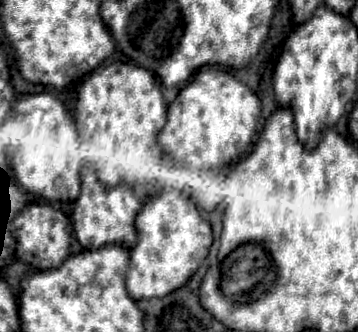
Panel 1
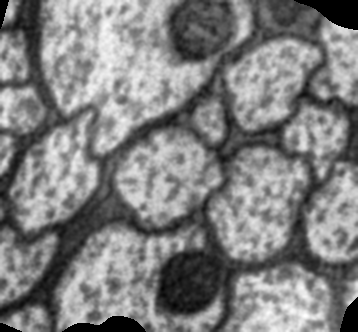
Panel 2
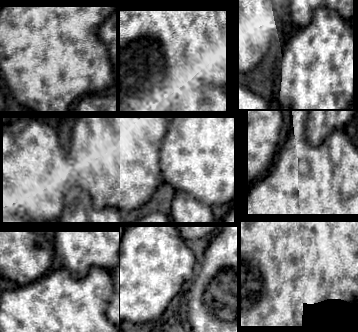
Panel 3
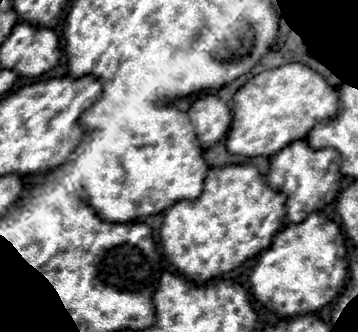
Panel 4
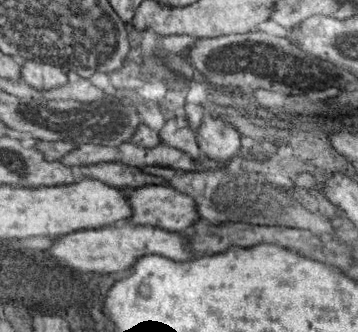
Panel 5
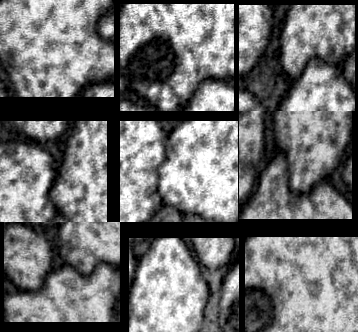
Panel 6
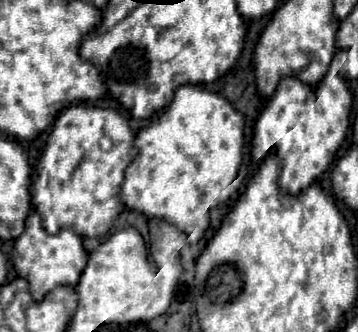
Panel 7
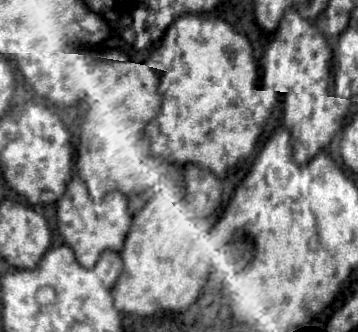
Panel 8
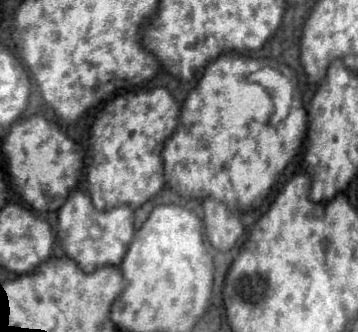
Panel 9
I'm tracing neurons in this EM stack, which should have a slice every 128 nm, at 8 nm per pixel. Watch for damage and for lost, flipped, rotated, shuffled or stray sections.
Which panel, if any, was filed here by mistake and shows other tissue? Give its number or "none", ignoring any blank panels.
5

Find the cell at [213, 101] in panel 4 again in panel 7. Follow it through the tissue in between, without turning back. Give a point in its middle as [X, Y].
[169, 246]

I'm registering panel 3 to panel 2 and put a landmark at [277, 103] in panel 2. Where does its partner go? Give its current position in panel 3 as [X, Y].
[131, 249]

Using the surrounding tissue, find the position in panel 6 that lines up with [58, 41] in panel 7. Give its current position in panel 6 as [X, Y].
[81, 21]

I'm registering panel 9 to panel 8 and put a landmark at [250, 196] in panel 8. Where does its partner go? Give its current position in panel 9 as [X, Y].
[264, 231]

